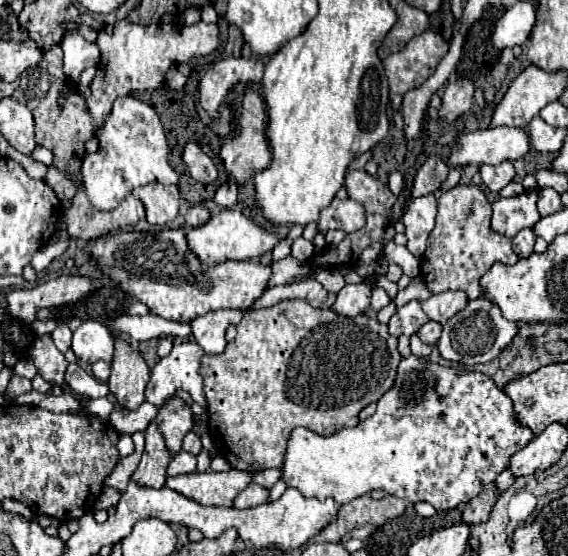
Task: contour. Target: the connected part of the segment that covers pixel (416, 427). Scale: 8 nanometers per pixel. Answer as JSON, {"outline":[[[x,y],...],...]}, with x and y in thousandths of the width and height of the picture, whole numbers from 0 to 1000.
{"outline":[[[729,637],[708,644],[690,698],[665,719],[662,745],[623,770],[602,770],[585,784],[563,784],[539,770],[521,770],[507,791],[500,824],[500,863],[535,892],[560,899],[588,896],[609,906],[655,881],[676,881],[704,899],[757,903],[768,917],[792,917],[842,892],[849,878],[894,842],[901,817],[919,809],[937,788],[937,773],[908,752],[898,712],[849,669],[782,662]]]}

